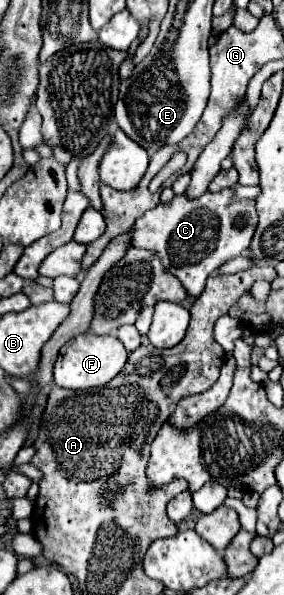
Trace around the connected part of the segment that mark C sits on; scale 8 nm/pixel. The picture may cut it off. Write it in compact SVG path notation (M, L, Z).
M232 189L218 193L206 191L194 201L186 199L184 195L174 195L170 203L160 203L134 223L132 245L154 249L160 255L162 265L182 281L188 295L198 297L212 271L248 249L258 225L254 201L246 199L232 203L230 197Z

